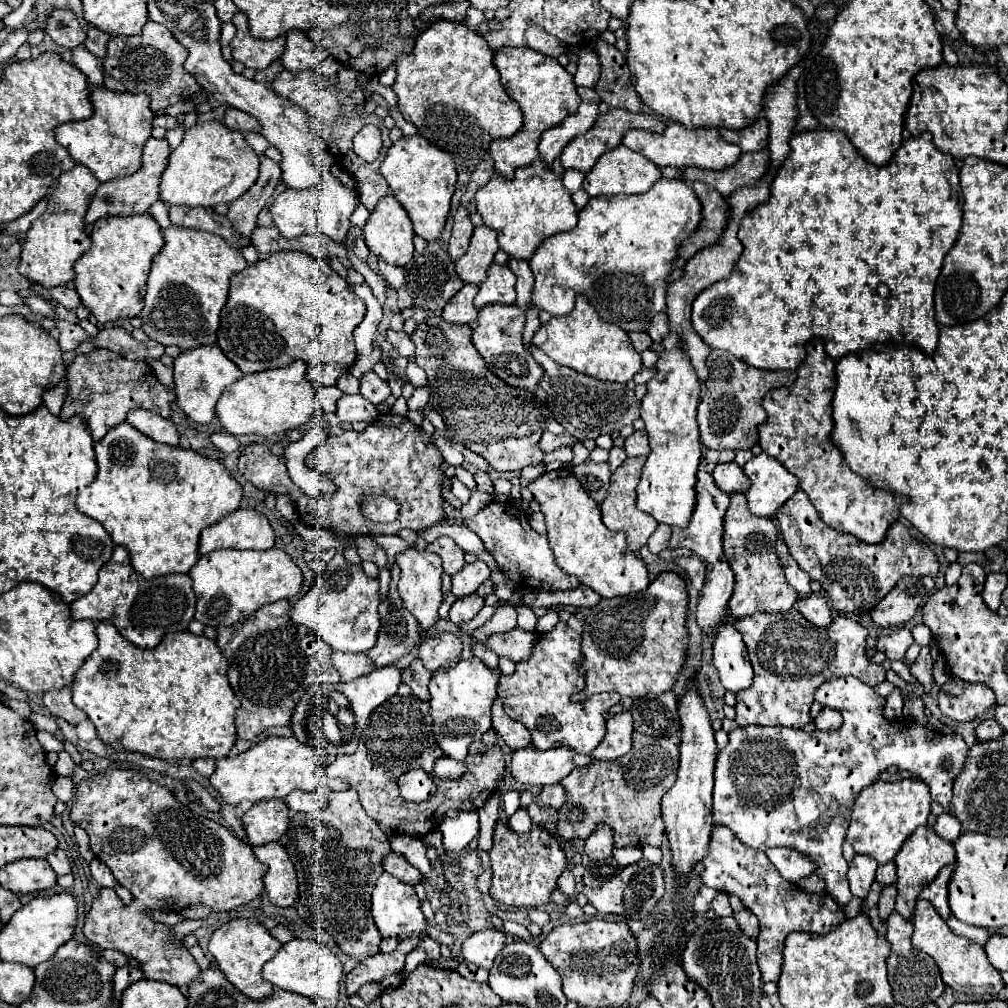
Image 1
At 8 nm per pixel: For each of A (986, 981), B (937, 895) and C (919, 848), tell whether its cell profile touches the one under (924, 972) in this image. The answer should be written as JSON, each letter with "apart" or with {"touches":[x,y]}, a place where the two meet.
{"A":{"touches":[926,953]},"B":"apart","C":{"touches":[901,915]}}

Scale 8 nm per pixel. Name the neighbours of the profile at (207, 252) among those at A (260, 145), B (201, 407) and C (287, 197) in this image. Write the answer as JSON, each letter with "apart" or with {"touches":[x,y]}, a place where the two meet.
{"A":"apart","B":{"touches":[198,347]},"C":"apart"}

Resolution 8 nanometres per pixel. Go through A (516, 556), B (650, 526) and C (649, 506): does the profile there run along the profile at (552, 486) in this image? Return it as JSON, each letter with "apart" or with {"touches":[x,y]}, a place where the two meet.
{"A":{"touches":[557,563]},"B":{"touches":[616,531]},"C":"apart"}

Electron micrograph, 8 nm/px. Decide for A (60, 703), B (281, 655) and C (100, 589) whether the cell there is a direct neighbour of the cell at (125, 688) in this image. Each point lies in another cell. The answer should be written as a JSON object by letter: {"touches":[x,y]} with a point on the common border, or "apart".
{"A":{"touches":[75,704]},"B":{"touches":[230,685]},"C":{"touches":[131,641]}}

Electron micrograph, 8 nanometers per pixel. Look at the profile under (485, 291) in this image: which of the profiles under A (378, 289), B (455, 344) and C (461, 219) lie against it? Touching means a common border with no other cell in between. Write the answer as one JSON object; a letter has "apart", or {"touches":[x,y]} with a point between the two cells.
{"A":"apart","B":"apart","C":"apart"}

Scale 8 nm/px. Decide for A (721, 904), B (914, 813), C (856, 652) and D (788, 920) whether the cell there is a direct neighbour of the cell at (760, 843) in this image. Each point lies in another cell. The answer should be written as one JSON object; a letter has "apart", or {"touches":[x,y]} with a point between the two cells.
{"A":"apart","B":{"touches":[853,805]},"C":{"touches":[844,676]},"D":{"touches":[739,838]}}

